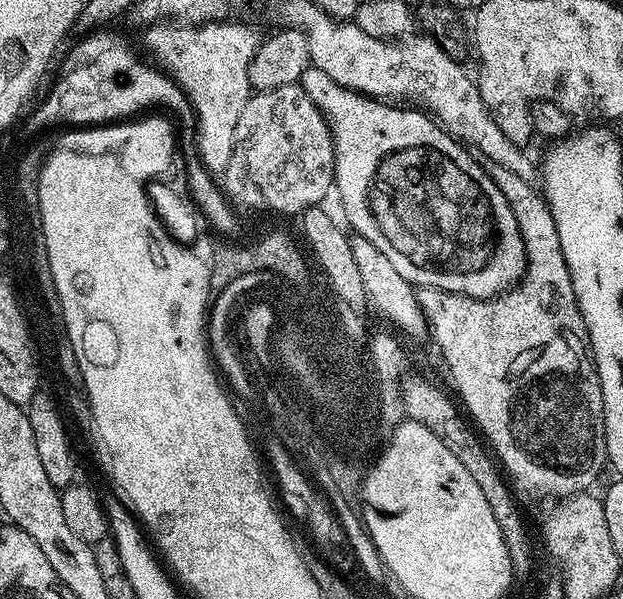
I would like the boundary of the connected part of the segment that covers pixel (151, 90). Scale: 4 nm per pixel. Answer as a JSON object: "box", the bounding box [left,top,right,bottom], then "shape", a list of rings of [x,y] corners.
{"box":[26,28,192,130],"shape":[[[103,28],[85,35],[71,48],[66,58],[66,74],[59,76],[50,95],[35,108],[34,115],[26,122],[27,128],[42,130],[45,126],[58,126],[61,122],[90,128],[107,120],[126,120],[141,115],[146,112],[141,110],[149,106],[163,106],[171,119],[189,119],[192,111],[186,94],[170,79],[169,74],[146,62],[141,62],[134,55],[125,36],[117,34],[114,28]]]}

